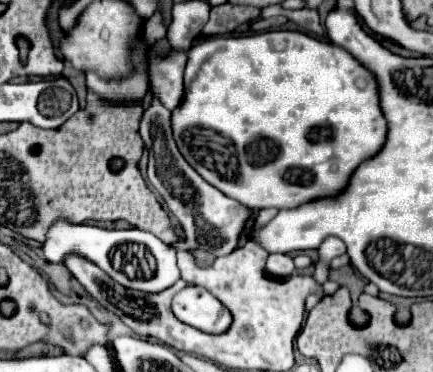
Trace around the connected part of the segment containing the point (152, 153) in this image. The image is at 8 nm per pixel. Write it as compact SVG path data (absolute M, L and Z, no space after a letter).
M155 96L151 106L143 112L139 134L149 150L149 170L147 178L155 190L163 196L169 210L177 216L183 226L185 242L189 248L203 248L215 256L225 256L237 248L239 236L249 218L249 210L237 200L225 196L221 190L205 182L181 156L173 134L171 134L171 110L167 110Z

